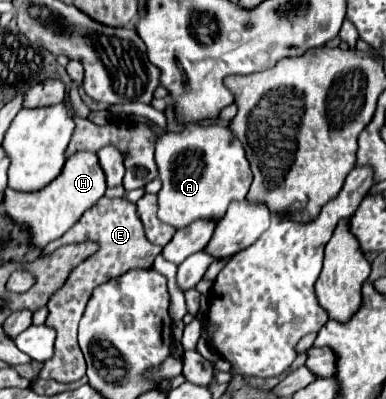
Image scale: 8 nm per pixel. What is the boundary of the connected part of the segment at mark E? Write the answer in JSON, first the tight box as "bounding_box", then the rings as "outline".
{"bounding_box":[42,198,162,382],"outline":[[[124,198],[98,200],[98,204],[94,204],[94,208],[90,208],[90,210],[86,210],[84,216],[78,220],[78,224],[74,224],[74,228],[70,228],[64,235],[66,236],[50,242],[42,250],[42,256],[46,256],[60,246],[66,246],[66,244],[82,244],[82,242],[98,244],[98,250],[92,256],[88,256],[86,260],[82,260],[70,272],[70,276],[66,278],[62,288],[58,292],[54,292],[47,303],[49,314],[46,323],[52,323],[56,329],[56,339],[54,356],[42,364],[42,370],[46,370],[44,372],[46,378],[54,378],[58,382],[76,382],[86,374],[86,362],[84,362],[84,356],[78,346],[78,320],[84,314],[84,306],[86,306],[92,290],[96,286],[128,272],[130,268],[150,268],[154,264],[154,258],[162,252],[162,248],[148,242],[148,238],[144,236],[144,230],[142,230],[142,222],[136,214],[136,204],[132,204]]]}

